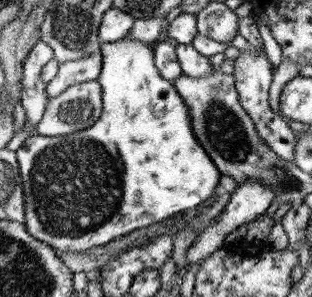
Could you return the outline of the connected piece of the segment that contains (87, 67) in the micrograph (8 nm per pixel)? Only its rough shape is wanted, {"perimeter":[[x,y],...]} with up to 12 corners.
{"perimeter":[[99,50],[60,62],[44,85],[47,101],[73,84],[94,80]]}

